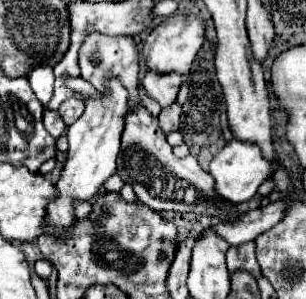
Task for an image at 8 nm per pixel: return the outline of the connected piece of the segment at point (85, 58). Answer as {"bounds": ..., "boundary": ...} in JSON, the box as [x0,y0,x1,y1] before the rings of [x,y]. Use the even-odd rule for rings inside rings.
{"bounds":[79,30,141,110],"boundary":[[[89,30],[89,36],[85,38],[81,50],[79,50],[79,68],[81,68],[81,76],[93,84],[93,88],[97,88],[101,94],[109,94],[109,90],[105,90],[105,80],[121,80],[121,84],[127,88],[129,92],[129,110],[135,110],[141,100],[139,100],[139,52],[137,52],[137,44],[133,38],[125,38],[125,36],[105,36],[105,34],[97,34],[95,30]]]}

